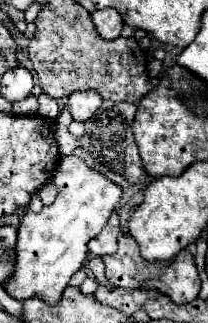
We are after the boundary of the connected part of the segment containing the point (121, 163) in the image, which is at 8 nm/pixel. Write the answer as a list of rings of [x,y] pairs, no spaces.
[[[103,101],[103,105],[97,109],[97,115],[93,115],[93,119],[89,119],[89,123],[85,123],[85,133],[83,137],[75,139],[69,135],[67,129],[63,129],[57,123],[57,131],[55,131],[55,141],[59,145],[59,155],[71,155],[77,147],[87,151],[93,159],[101,161],[105,167],[109,167],[111,171],[123,175],[129,183],[145,183],[147,181],[147,173],[143,169],[135,139],[133,139],[133,131],[131,131],[131,123],[135,117],[135,105],[131,103],[113,103],[113,101]]]

